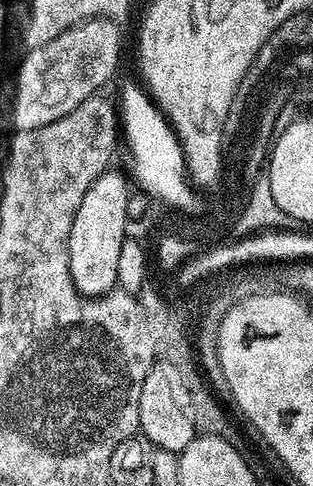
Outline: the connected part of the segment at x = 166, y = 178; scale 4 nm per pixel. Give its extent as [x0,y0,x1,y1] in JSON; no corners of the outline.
[118,79,202,211]

